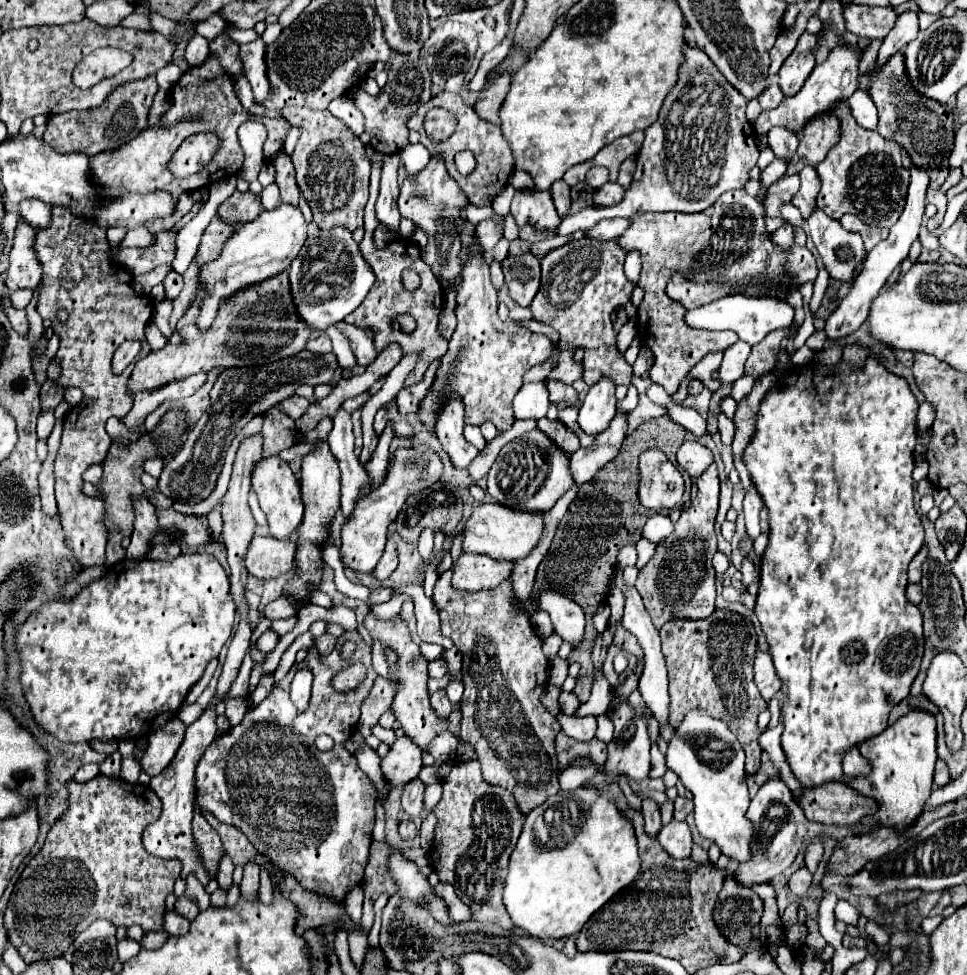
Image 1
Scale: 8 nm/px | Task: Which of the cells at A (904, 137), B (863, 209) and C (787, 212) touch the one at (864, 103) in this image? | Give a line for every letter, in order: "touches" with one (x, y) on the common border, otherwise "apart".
A: touches (876, 110)
B: touches (855, 119)
C: apart

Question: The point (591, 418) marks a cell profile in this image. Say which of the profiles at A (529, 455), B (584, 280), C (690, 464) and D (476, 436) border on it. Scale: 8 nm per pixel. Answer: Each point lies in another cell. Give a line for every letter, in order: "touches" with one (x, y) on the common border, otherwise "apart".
A: apart
B: touches (605, 377)
C: apart
D: apart

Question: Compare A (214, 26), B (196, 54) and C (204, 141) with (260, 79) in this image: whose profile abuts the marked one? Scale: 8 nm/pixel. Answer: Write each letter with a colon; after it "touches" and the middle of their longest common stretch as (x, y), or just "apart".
A: apart
B: apart
C: apart

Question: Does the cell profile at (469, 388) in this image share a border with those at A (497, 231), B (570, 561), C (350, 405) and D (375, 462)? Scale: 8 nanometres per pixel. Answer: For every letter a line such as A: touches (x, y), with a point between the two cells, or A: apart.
A: touches (480, 243)
B: apart
C: apart
D: apart

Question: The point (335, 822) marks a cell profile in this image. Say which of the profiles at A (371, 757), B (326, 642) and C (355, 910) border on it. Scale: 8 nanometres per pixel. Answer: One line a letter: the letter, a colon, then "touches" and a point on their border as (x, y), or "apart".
A: touches (367, 777)
B: touches (329, 652)
C: touches (349, 891)

